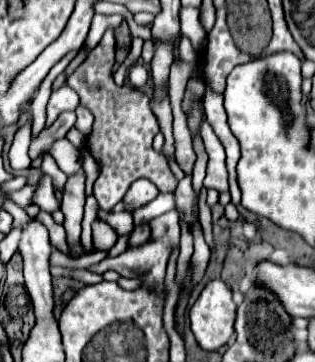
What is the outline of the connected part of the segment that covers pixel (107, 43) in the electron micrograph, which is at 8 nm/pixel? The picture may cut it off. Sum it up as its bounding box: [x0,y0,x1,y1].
[67,28,179,212]

